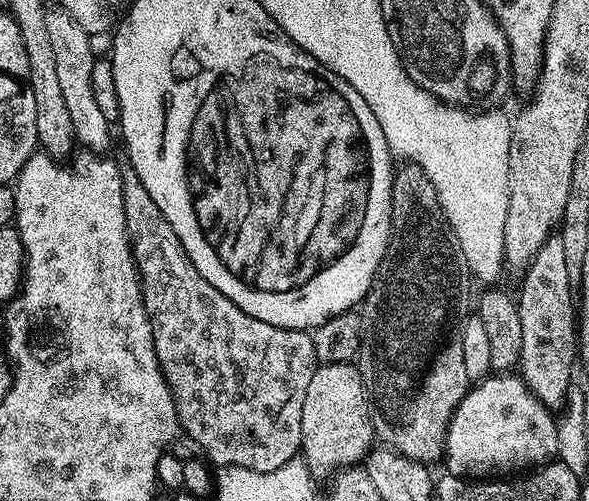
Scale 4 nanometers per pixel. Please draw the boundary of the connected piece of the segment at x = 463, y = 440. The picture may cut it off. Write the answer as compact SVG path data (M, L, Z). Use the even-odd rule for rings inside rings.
M496 372L481 378L460 401L450 420L444 441L443 465L448 465L445 466L447 473L469 480L492 480L497 476L512 476L517 472L539 468L557 457L556 449L560 446L560 434L556 431L556 422L552 418L555 418L553 411L542 405L528 391L523 378L515 373Z

